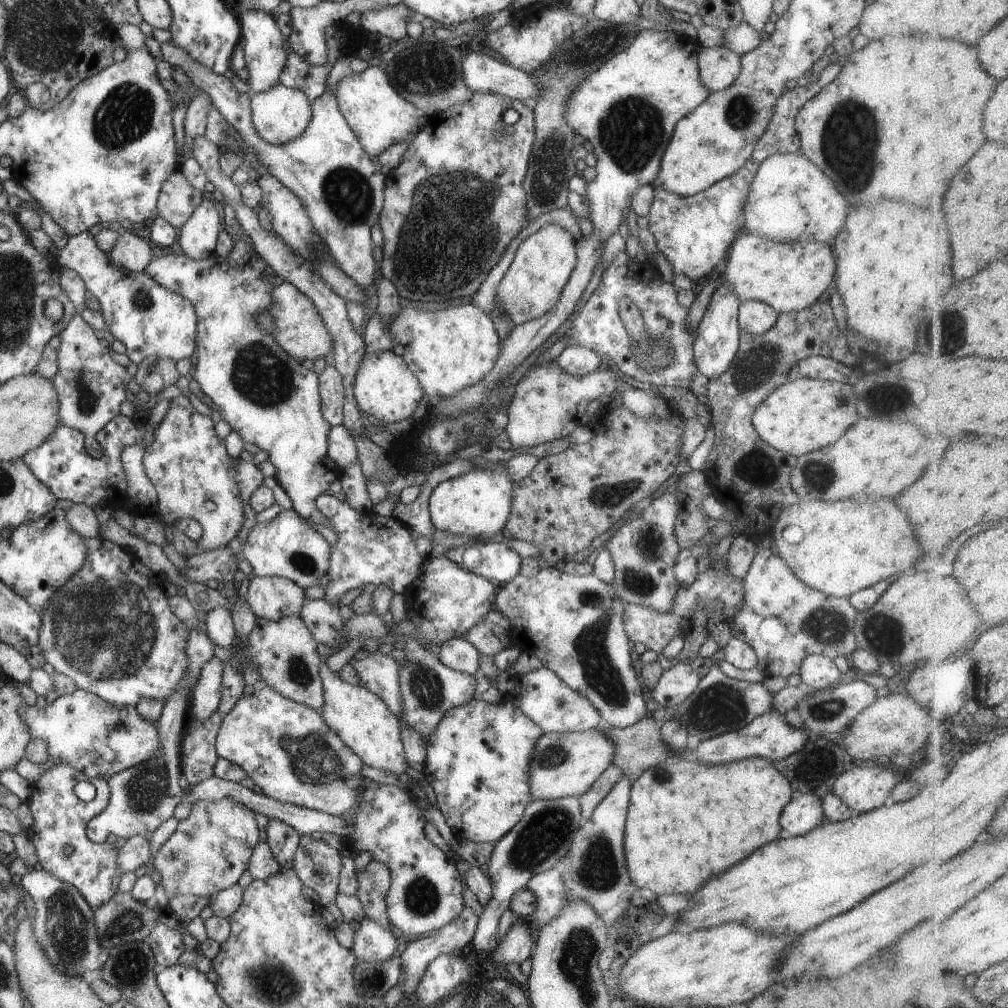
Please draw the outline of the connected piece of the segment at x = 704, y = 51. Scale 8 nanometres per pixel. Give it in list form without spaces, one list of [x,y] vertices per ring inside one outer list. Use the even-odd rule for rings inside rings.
[[[723,45],[700,48],[697,60],[701,84],[711,93],[727,88],[741,70],[740,56]]]

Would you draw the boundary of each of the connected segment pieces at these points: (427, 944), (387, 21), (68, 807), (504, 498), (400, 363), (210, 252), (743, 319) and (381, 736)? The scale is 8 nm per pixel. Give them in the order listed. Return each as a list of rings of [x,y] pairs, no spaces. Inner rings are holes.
[[[463,907],[462,911],[451,922],[444,924],[437,930],[434,930],[430,934],[414,940],[401,952],[400,964],[403,966],[405,972],[405,981],[403,982],[403,996],[405,992],[409,992],[409,996],[412,994],[416,984],[420,981],[420,978],[424,974],[425,967],[441,953],[453,954],[464,952],[471,942],[474,935],[478,916],[469,907]]]
[[[399,1],[393,6],[374,8],[360,14],[361,30],[368,33],[382,34],[391,40],[405,36],[405,24],[408,20],[416,21],[418,16]]]
[[[57,763],[31,784],[27,800],[33,822],[25,829],[25,833],[35,848],[37,866],[74,886],[93,910],[116,893],[122,874],[117,866],[118,850],[115,845],[104,840],[101,843],[91,842],[85,832],[87,821],[106,808],[109,793],[106,780],[89,778],[68,764]],[[80,780],[89,782],[95,788],[95,796],[88,802],[81,801],[73,793],[73,786]],[[65,846],[71,846],[69,854],[63,853]]]
[[[488,462],[489,468],[473,468],[456,477],[443,479],[428,496],[430,521],[435,529],[466,537],[488,537],[499,532],[510,513],[513,482],[504,469],[505,462]]]
[[[379,351],[377,354],[364,353],[354,376],[352,393],[362,414],[378,424],[389,424],[411,416],[424,392],[400,356],[393,351]]]
[[[202,198],[179,227],[177,244],[182,254],[193,260],[214,256],[216,238],[221,229],[221,211],[217,203]]]
[[[758,300],[741,301],[738,306],[738,325],[741,333],[760,335],[776,321],[777,313],[768,304]]]
[[[319,662],[317,673],[321,679],[324,698],[319,714],[326,726],[362,760],[362,764],[381,768],[395,775],[404,772],[408,764],[404,757],[397,716],[366,688],[343,682],[336,673],[329,670],[326,663]]]

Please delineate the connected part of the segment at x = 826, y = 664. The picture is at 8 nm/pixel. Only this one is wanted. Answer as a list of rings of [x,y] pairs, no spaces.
[[[807,655],[800,664],[800,682],[813,690],[827,688],[835,682],[842,672],[830,658],[823,655]]]

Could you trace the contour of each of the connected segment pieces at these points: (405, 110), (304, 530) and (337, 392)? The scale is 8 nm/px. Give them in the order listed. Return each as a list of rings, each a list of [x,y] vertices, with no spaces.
[[[369,64],[363,72],[356,75],[344,76],[336,84],[335,97],[339,112],[362,149],[372,158],[380,155],[388,146],[416,133],[427,120],[420,109],[397,94],[384,70],[375,65]]]
[[[281,509],[271,520],[255,523],[247,533],[240,554],[247,560],[255,577],[285,577],[302,589],[321,583],[327,576],[330,545],[307,525],[294,509]]]
[[[327,365],[318,375],[321,414],[331,427],[342,424],[343,384],[341,375]]]

